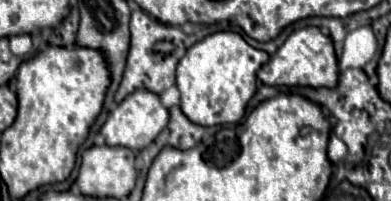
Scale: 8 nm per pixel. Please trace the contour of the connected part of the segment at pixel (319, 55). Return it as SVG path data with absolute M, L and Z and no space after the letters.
M317 26L299 28L289 34L289 38L271 56L271 60L261 66L257 76L267 86L313 86L313 88L325 86L325 88L333 88L337 84L337 76L339 76L333 40L329 36L325 36Z

